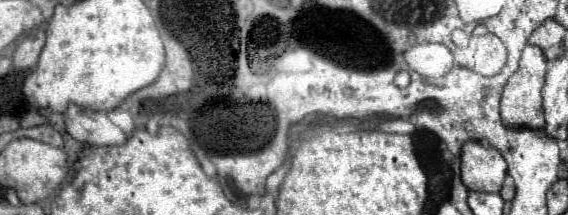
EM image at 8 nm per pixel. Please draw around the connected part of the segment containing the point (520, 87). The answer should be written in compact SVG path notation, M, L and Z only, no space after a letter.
M527 45L523 49L519 69L511 75L501 97L501 121L503 125L529 125L529 129L543 129L543 107L541 107L541 87L545 83L547 61L539 47Z

